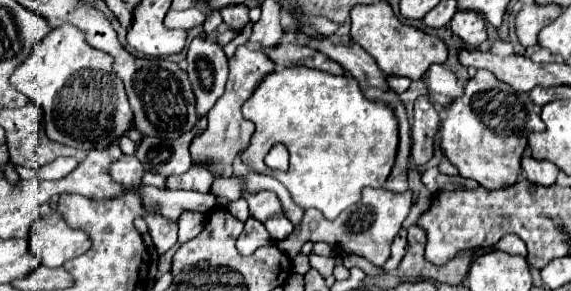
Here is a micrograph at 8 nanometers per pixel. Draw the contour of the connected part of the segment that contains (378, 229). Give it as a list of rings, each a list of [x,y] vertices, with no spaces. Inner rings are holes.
[[[365,187],[361,203],[351,205],[349,209],[345,209],[333,221],[325,219],[323,213],[319,213],[317,209],[307,209],[305,217],[301,221],[301,227],[295,229],[287,239],[277,241],[275,247],[281,249],[283,253],[287,253],[293,259],[303,243],[307,243],[307,241],[325,241],[325,243],[333,245],[335,249],[365,257],[373,265],[383,265],[389,259],[391,241],[395,239],[397,231],[401,229],[401,225],[405,221],[405,217],[409,215],[411,205],[413,205],[413,193],[411,191],[387,193],[387,189]],[[363,213],[365,213],[365,225],[363,225]]]

